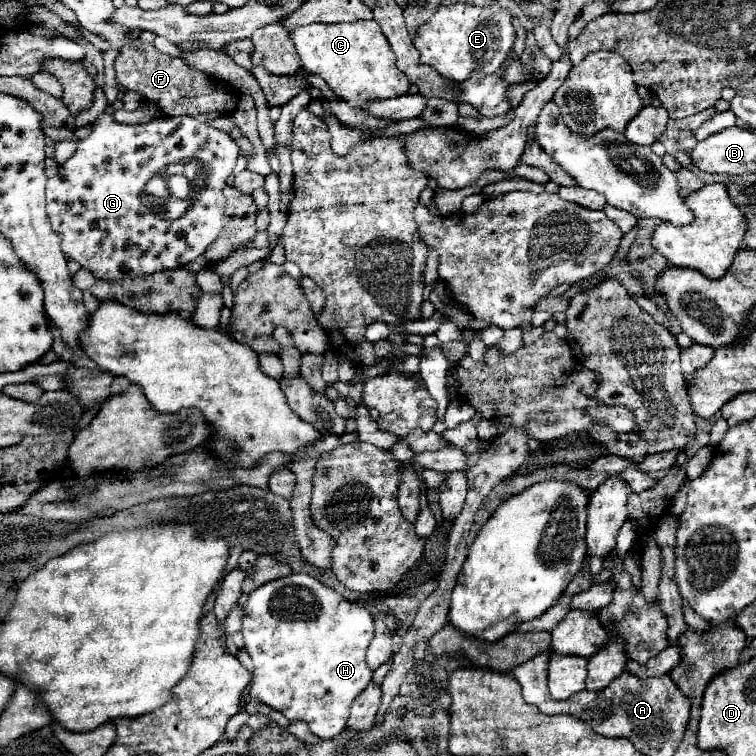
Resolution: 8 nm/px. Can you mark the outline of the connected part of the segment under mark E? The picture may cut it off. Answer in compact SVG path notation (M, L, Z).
M438 6L436 14L426 24L422 24L414 36L414 46L420 52L420 62L432 66L448 80L466 80L472 70L494 74L508 56L512 44L512 12L500 6Z

